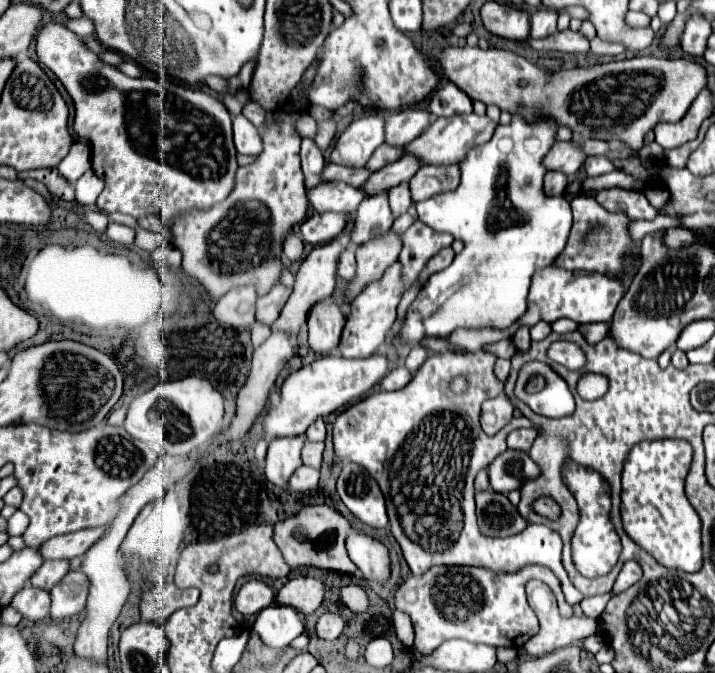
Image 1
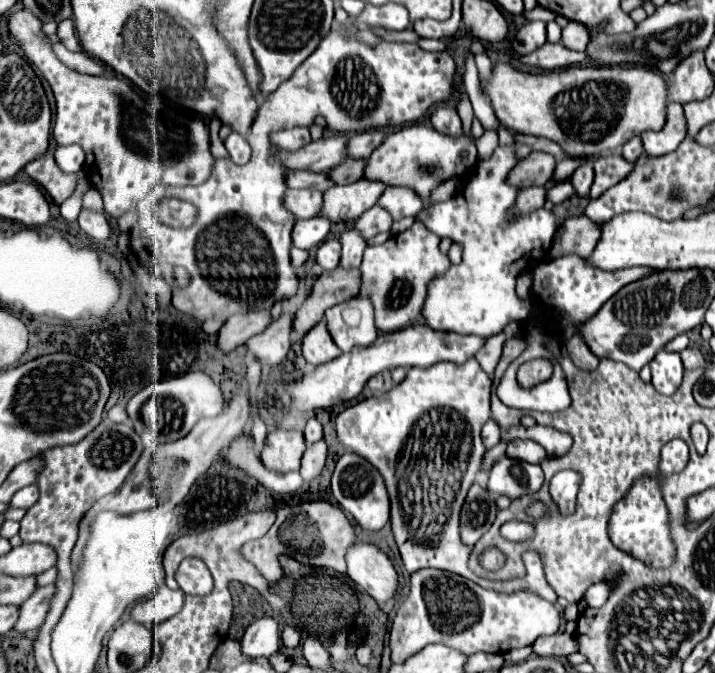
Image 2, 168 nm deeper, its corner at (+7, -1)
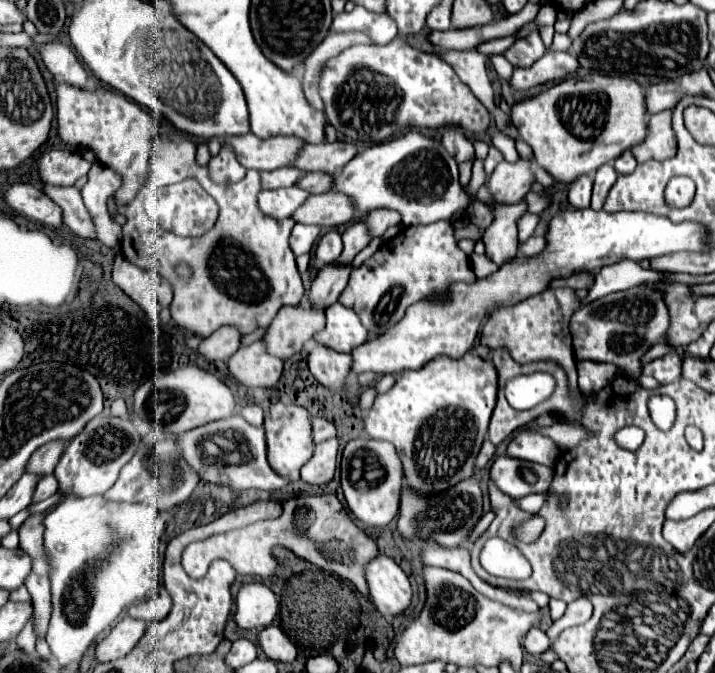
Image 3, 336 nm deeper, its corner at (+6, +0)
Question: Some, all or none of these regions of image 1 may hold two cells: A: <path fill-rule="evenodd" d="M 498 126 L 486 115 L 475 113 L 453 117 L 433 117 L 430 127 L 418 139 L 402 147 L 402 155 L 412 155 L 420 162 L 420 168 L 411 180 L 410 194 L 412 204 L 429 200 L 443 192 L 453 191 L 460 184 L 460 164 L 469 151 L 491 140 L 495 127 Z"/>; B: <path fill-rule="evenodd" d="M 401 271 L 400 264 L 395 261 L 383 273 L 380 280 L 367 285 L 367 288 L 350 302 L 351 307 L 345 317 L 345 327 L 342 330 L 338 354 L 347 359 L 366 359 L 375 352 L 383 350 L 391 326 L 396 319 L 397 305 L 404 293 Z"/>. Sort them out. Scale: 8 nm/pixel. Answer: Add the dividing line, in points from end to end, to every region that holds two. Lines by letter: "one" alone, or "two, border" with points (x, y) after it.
A: two, border (457, 165), (455, 163), (446, 163), (442, 165), (420, 166)
B: one

